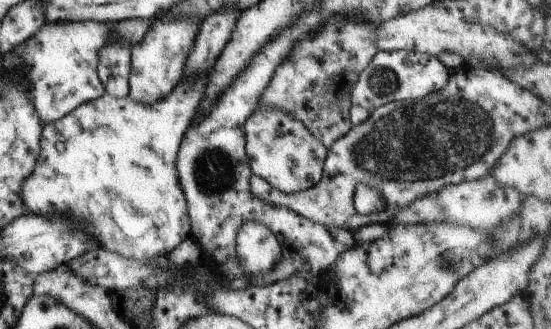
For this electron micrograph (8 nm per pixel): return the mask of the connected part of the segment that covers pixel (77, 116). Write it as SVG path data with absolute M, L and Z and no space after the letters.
M207 70L206 73L203 76L196 76L195 78L188 78L187 80L181 79L179 82L176 83L176 86L171 90L171 93L168 93L164 98L161 98L159 101L153 102L152 104L142 104L136 101L133 101L132 99L129 99L129 96L121 99L121 98L109 98L107 94L103 94L102 96L99 96L97 99L94 99L93 101L78 105L73 111L70 111L67 115L64 115L61 119L58 119L57 121L54 121L53 123L43 124L41 135L39 138L39 153L37 154L37 159L35 160L33 171L25 179L23 179L22 184L20 185L21 191L20 191L20 200L21 200L21 207L22 207L22 213L23 215L31 214L32 216L41 216L42 218L50 218L51 216L54 216L55 214L58 214L59 216L64 216L65 218L68 218L70 220L70 223L74 228L78 228L79 230L83 231L85 234L88 235L88 237L93 241L96 242L99 245L99 248L108 251L116 253L117 255L120 255L124 258L133 258L134 260L149 260L153 259L155 256L161 256L165 255L168 252L170 252L176 245L179 245L179 243L182 242L182 240L189 239L192 234L190 231L190 223L188 220L188 213L186 210L186 201L184 200L183 192L181 191L180 185L179 185L179 178L177 175L176 170L176 155L177 150L180 144L181 139L183 139L184 131L190 126L190 122L192 121L195 113L196 113L196 107L198 106L198 103L201 101L201 98L204 94L204 87L205 87L205 79L199 79L199 77L207 77Z

